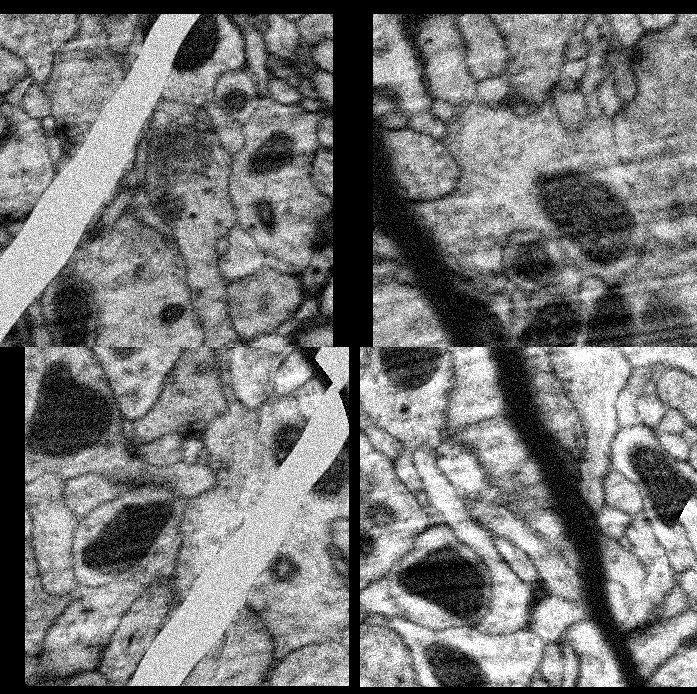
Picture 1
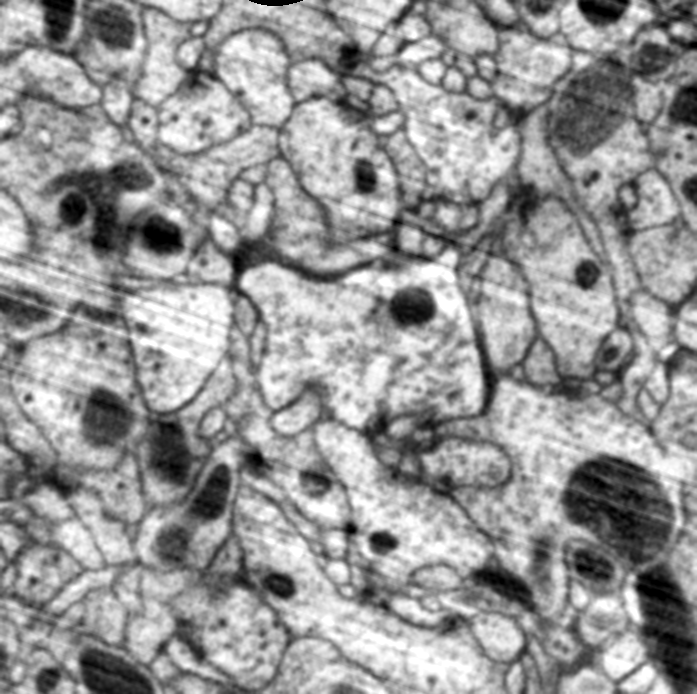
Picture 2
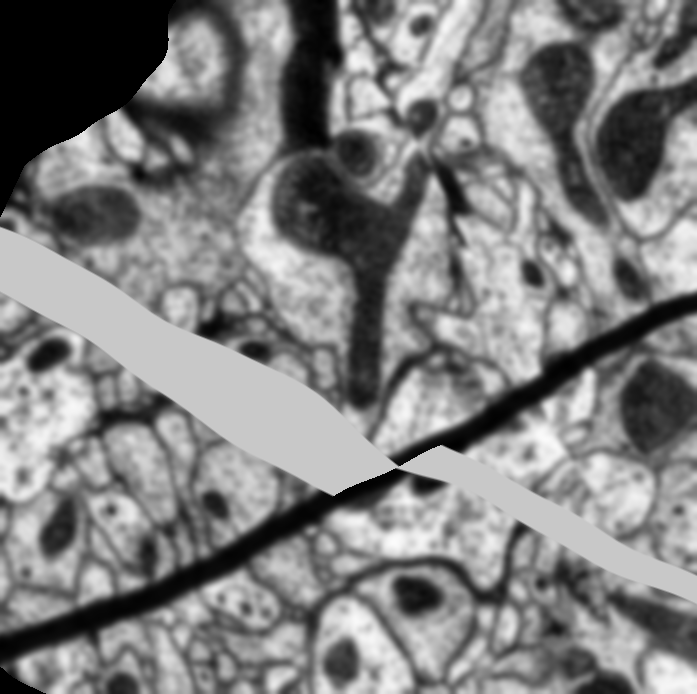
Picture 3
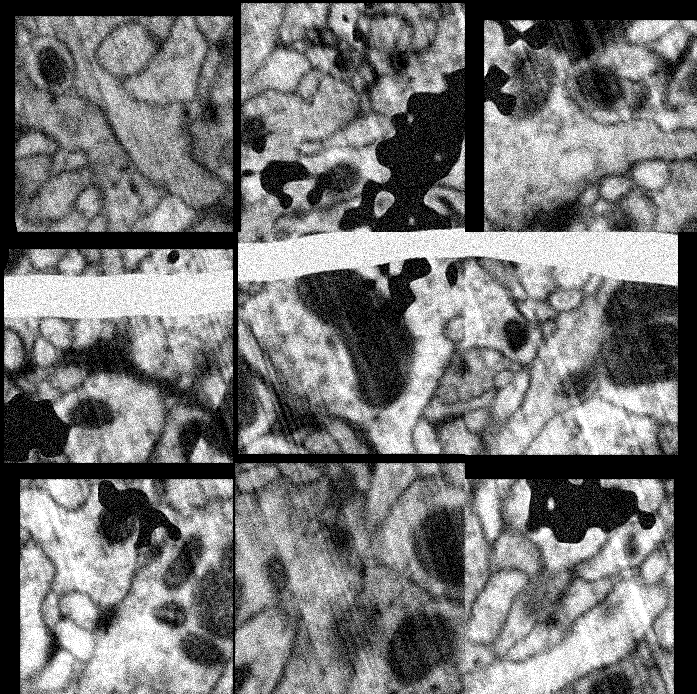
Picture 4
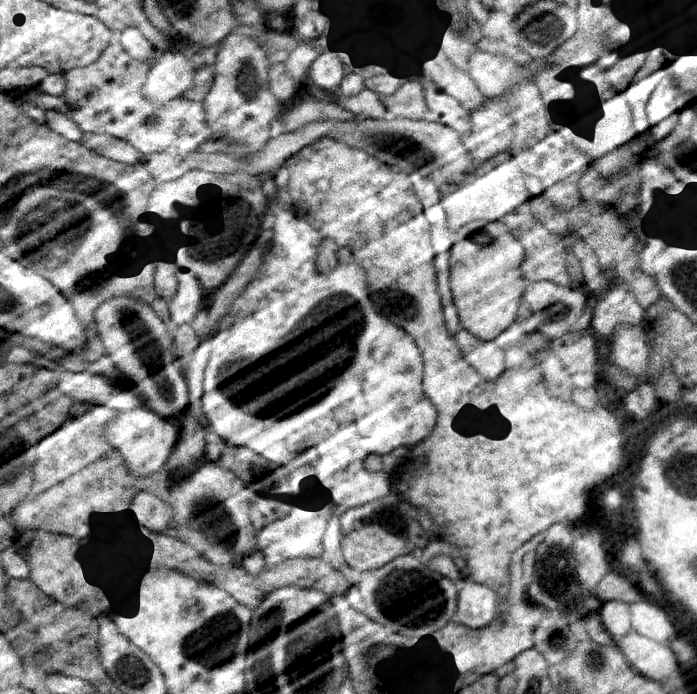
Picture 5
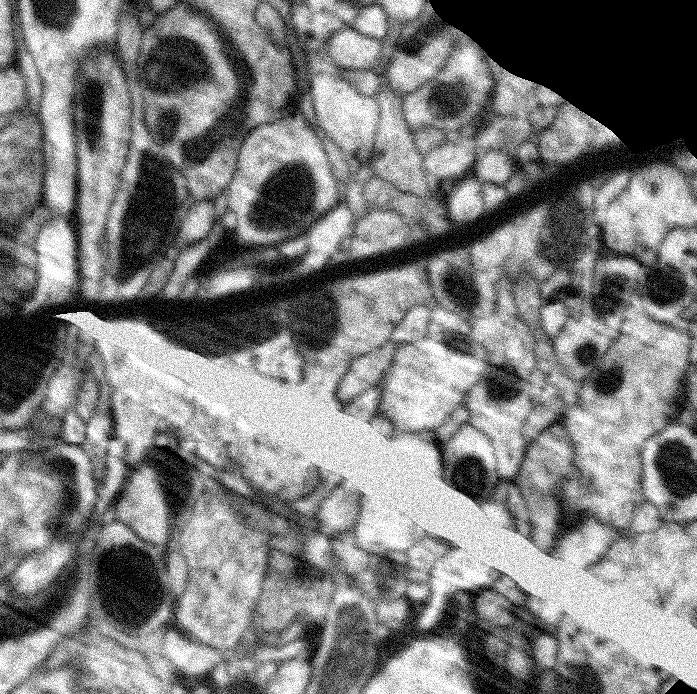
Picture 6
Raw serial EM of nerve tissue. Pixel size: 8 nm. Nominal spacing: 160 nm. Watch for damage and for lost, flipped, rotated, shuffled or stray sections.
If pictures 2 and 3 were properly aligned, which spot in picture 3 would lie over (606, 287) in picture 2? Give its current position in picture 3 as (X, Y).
(196, 477)

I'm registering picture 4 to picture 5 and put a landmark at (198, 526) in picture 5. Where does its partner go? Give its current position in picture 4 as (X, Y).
(497, 434)

